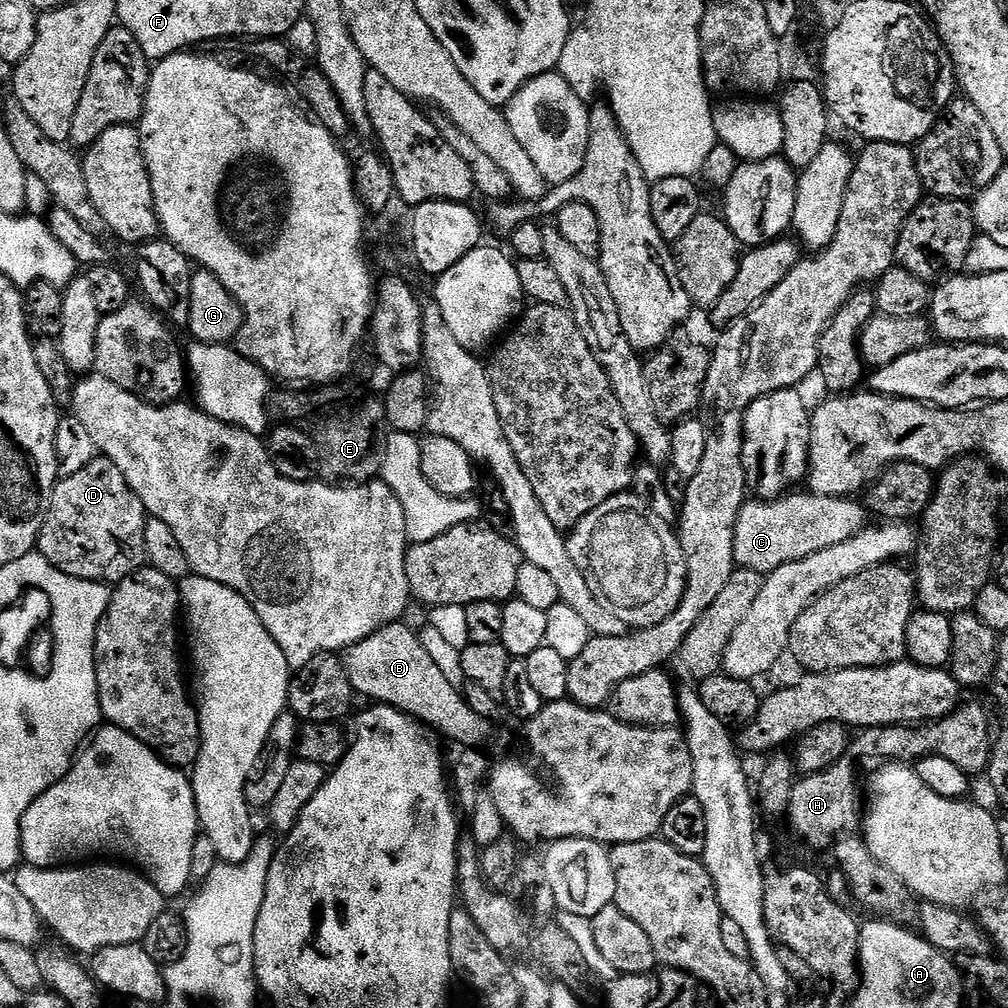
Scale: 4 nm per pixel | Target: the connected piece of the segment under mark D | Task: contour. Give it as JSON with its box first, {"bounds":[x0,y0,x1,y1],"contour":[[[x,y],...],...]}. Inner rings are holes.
{"bounds":[38,455,150,586],"contour":[[[97,455],[78,473],[57,479],[40,531],[38,551],[58,570],[62,570],[62,574],[70,574],[79,580],[92,580],[95,584],[115,586],[145,567],[144,547],[148,519],[150,517],[144,511],[138,494],[134,494],[134,490],[130,490],[130,482],[122,478],[122,470],[118,470],[118,466],[114,466],[114,462],[106,457]]]}

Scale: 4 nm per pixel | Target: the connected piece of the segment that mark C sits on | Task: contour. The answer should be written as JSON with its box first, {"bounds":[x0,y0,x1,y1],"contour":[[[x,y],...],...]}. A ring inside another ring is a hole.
{"bounds":[734,494,866,574],"contour":[[[785,494],[775,500],[749,499],[738,514],[738,522],[734,530],[734,558],[737,565],[765,574],[778,570],[778,566],[786,566],[786,562],[798,562],[798,558],[806,558],[810,554],[818,554],[818,550],[826,550],[826,546],[834,546],[838,542],[846,542],[846,538],[854,538],[854,534],[863,532],[866,527],[866,508],[863,503],[843,496],[814,496],[803,494]]]}

